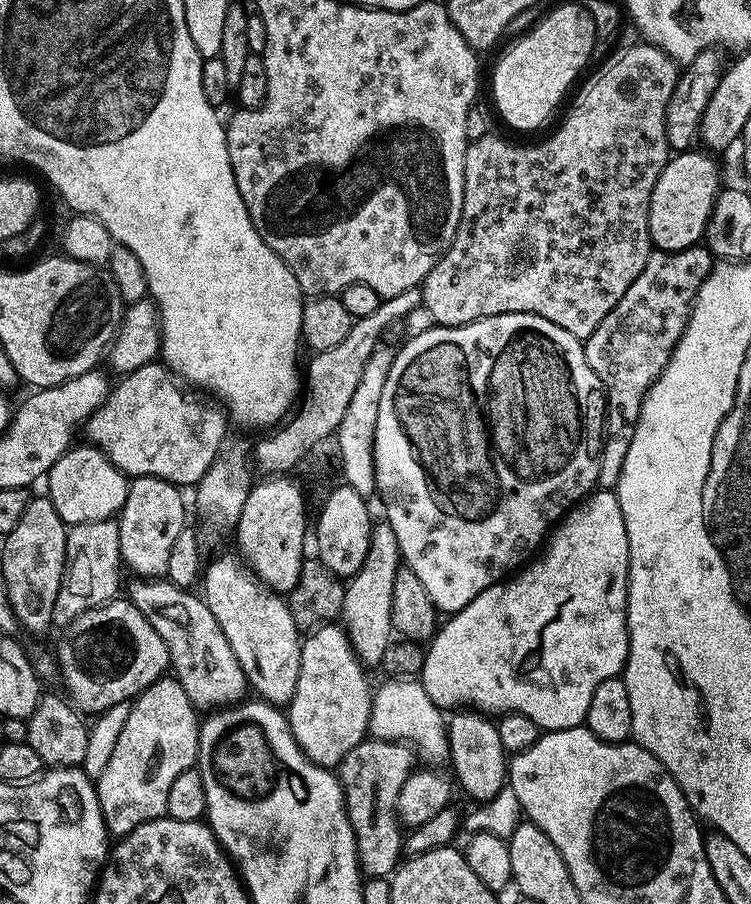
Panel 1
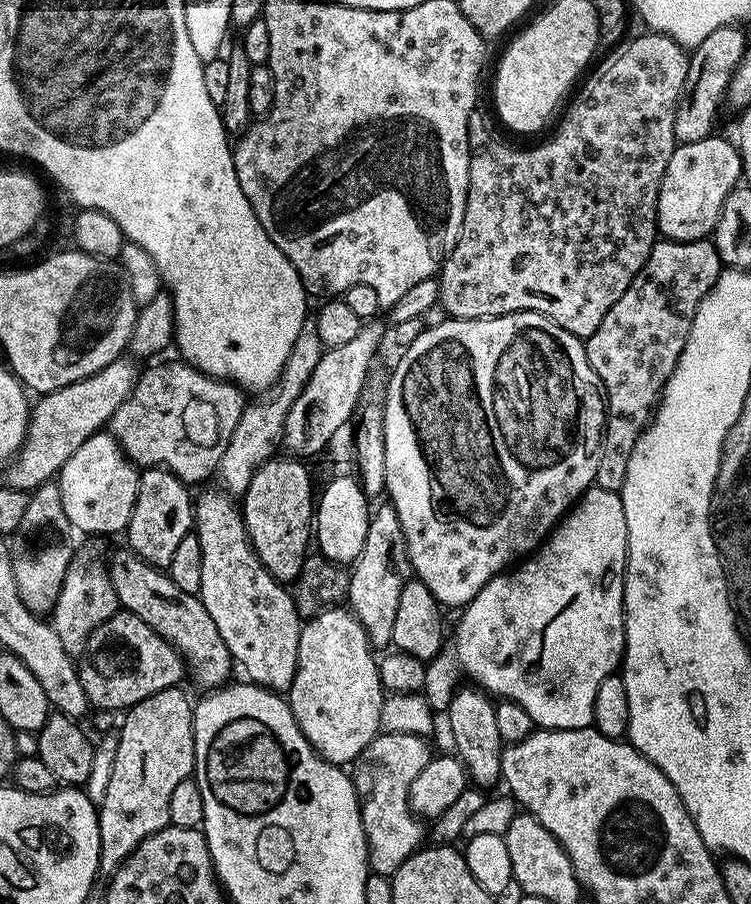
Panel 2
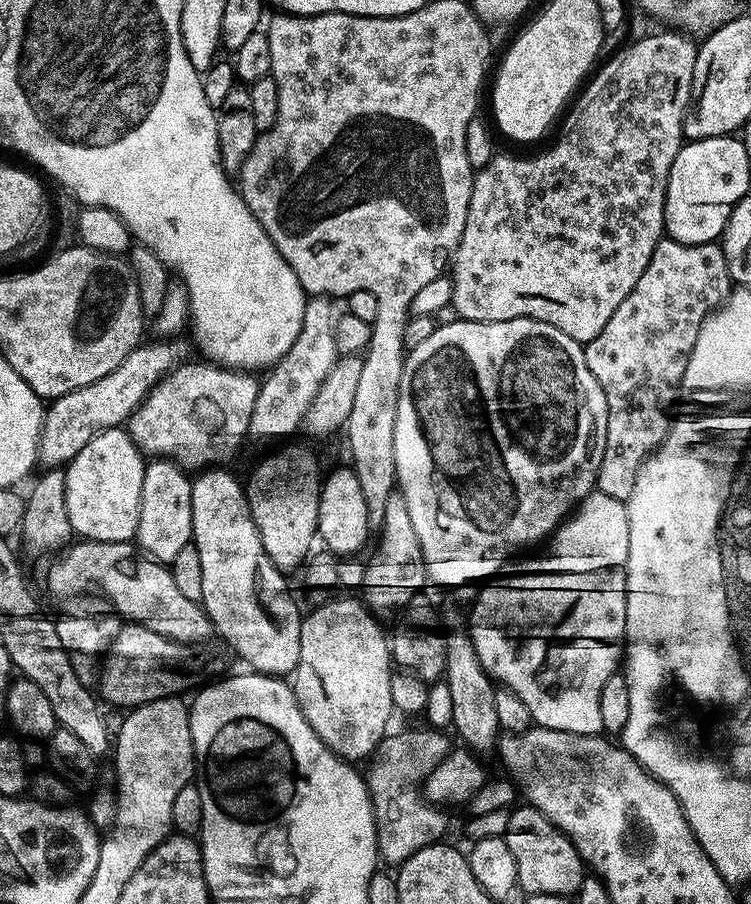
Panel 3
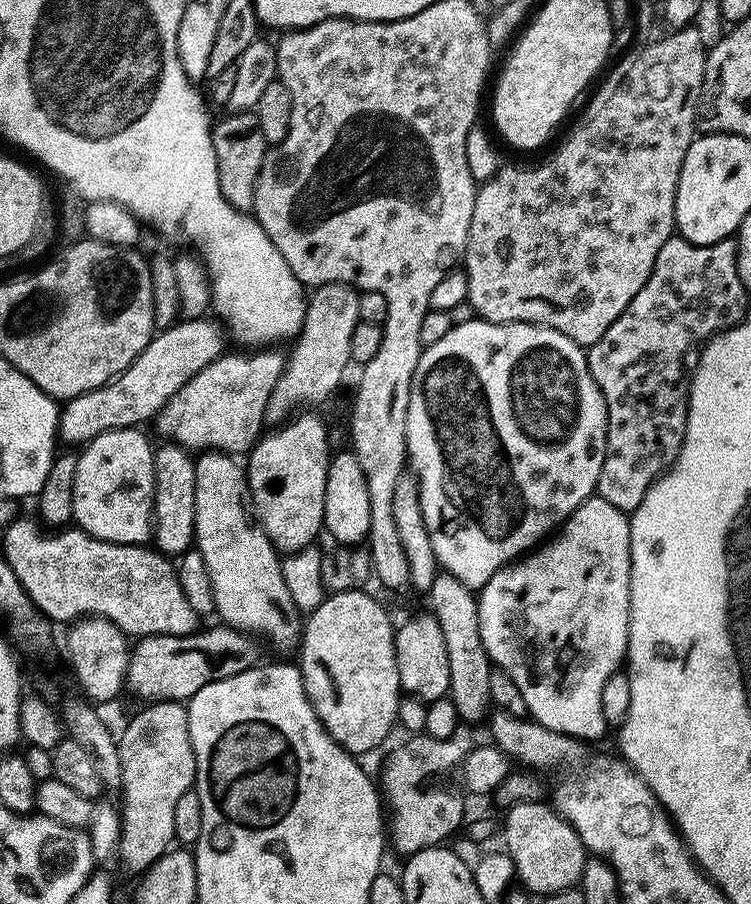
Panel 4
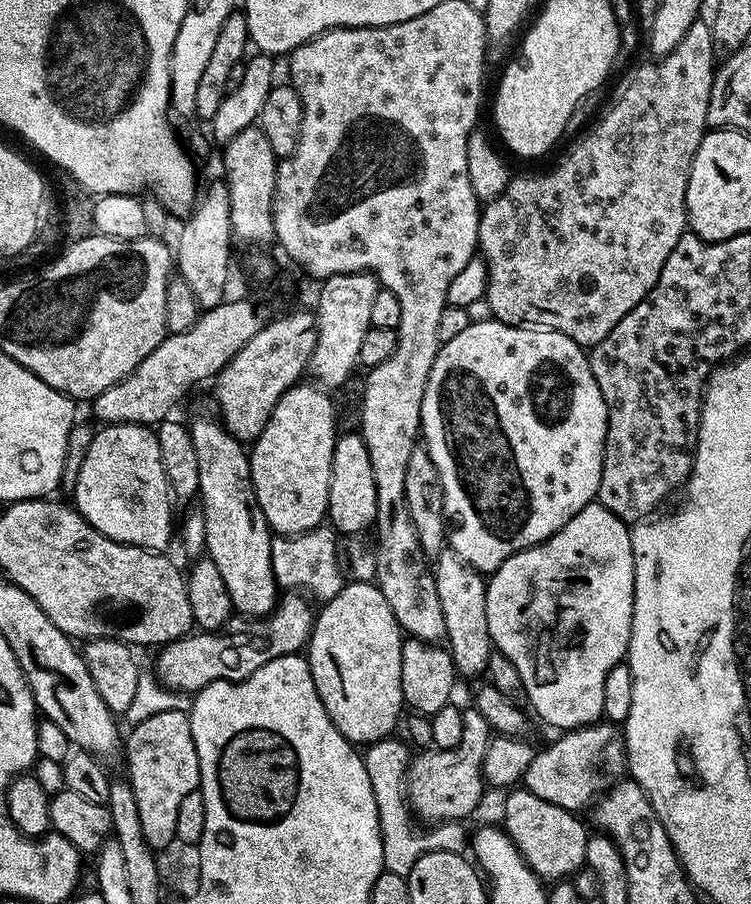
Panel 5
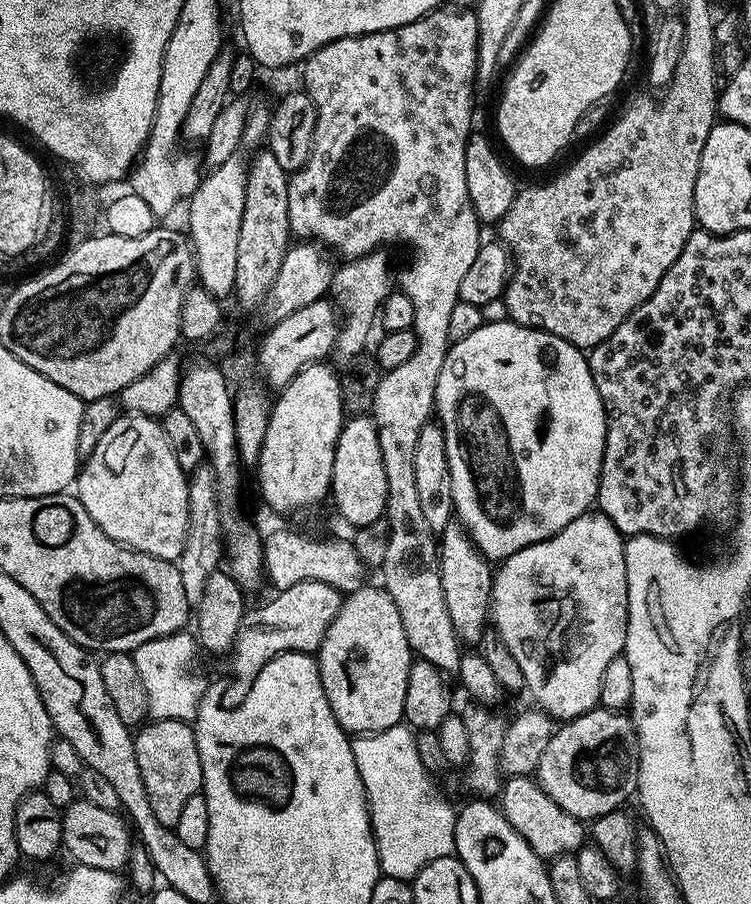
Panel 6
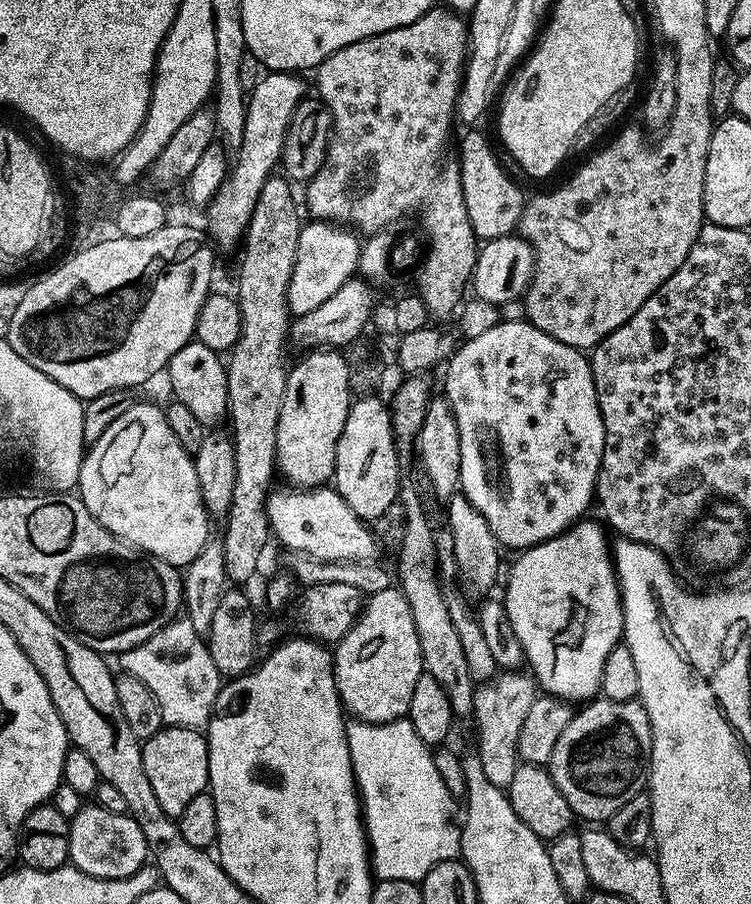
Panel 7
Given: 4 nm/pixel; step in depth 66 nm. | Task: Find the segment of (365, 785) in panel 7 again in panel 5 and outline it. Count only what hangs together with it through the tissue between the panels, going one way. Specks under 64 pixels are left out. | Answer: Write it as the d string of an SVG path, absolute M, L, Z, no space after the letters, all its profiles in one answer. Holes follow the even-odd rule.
M396 739L377 740L376 743L367 745L363 757L366 770L370 774L370 786L374 790L374 798L380 815L380 837L384 843L385 869L407 877L408 871L412 869L414 862L418 862L418 858L422 858L422 854L427 852L463 853L470 836L467 831L464 833L465 825L460 822L438 824L427 830L417 823L406 795L406 773L410 767L410 748L403 739L402 741Z

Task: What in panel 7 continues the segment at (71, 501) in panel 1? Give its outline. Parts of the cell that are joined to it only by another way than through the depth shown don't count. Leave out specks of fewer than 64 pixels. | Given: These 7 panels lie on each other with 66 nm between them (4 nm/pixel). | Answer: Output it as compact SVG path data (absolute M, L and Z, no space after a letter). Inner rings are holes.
M133 403L122 418L117 418L106 429L106 434L98 438L85 451L81 462L78 495L86 510L103 528L110 530L125 545L133 544L141 548L141 553L151 559L173 564L176 569L187 568L200 553L200 547L210 539L208 523L210 517L200 500L200 487L196 474L195 459L178 442L174 430L164 417L164 408L152 404Z

